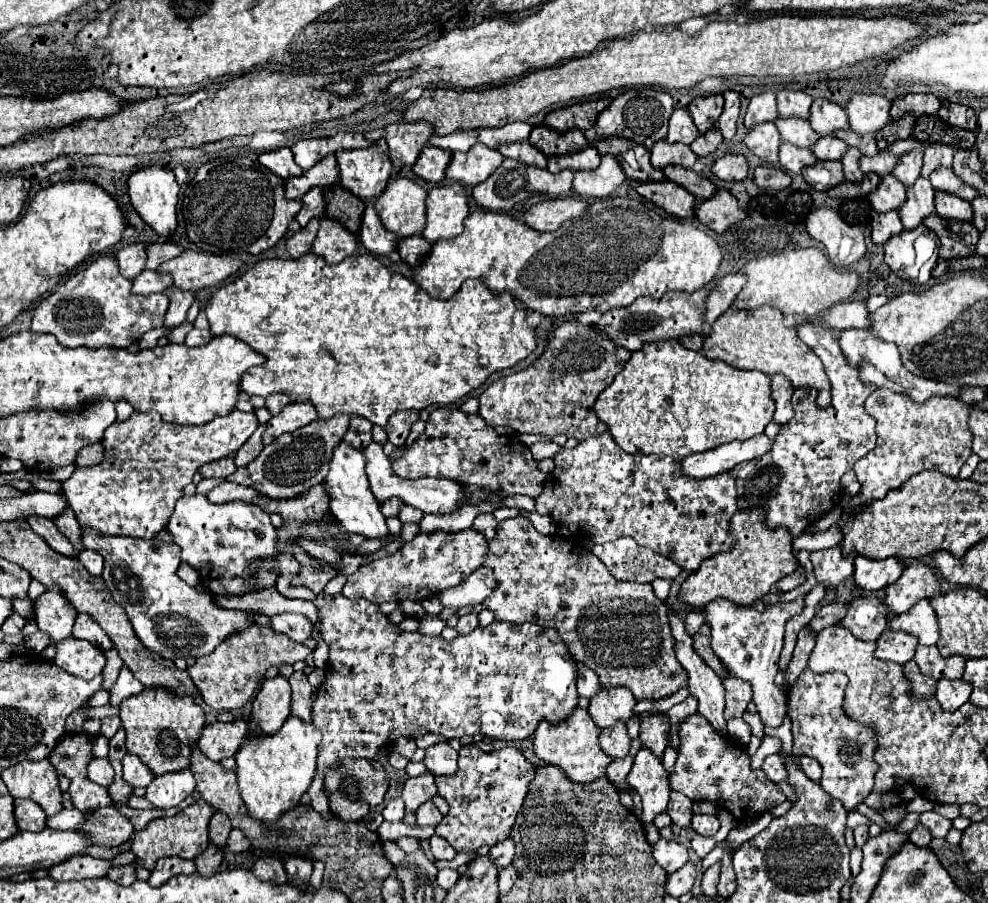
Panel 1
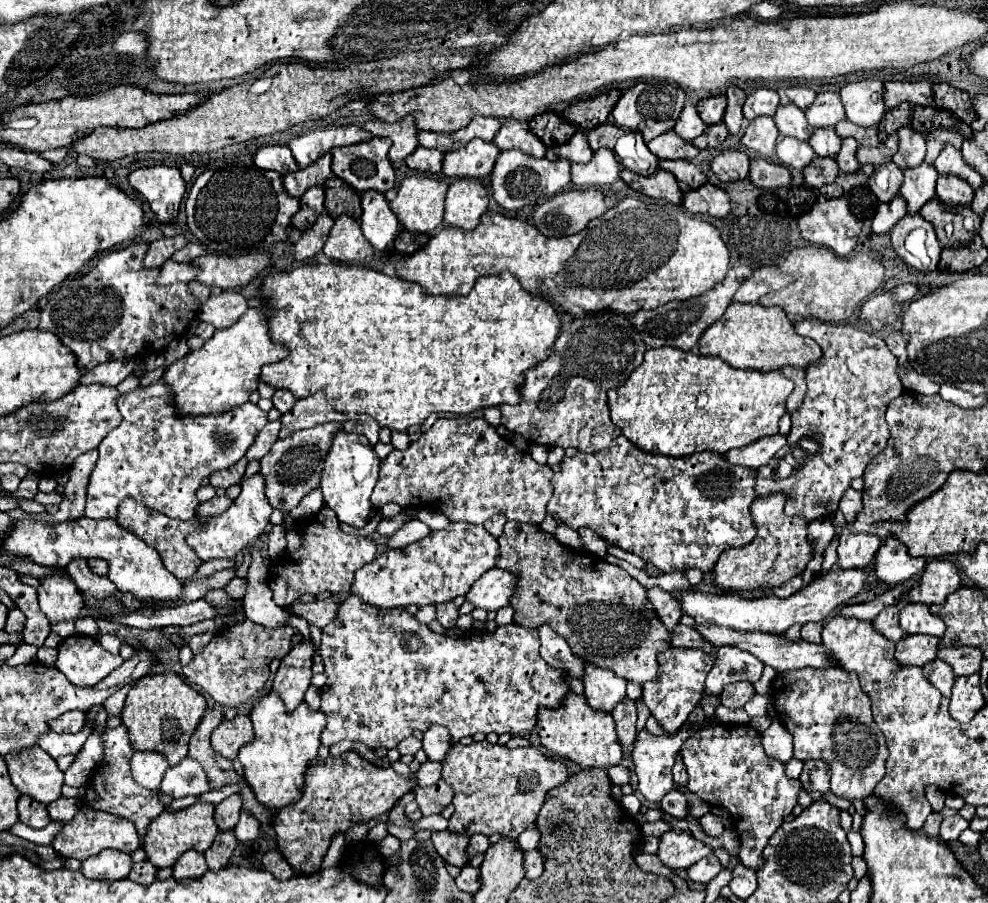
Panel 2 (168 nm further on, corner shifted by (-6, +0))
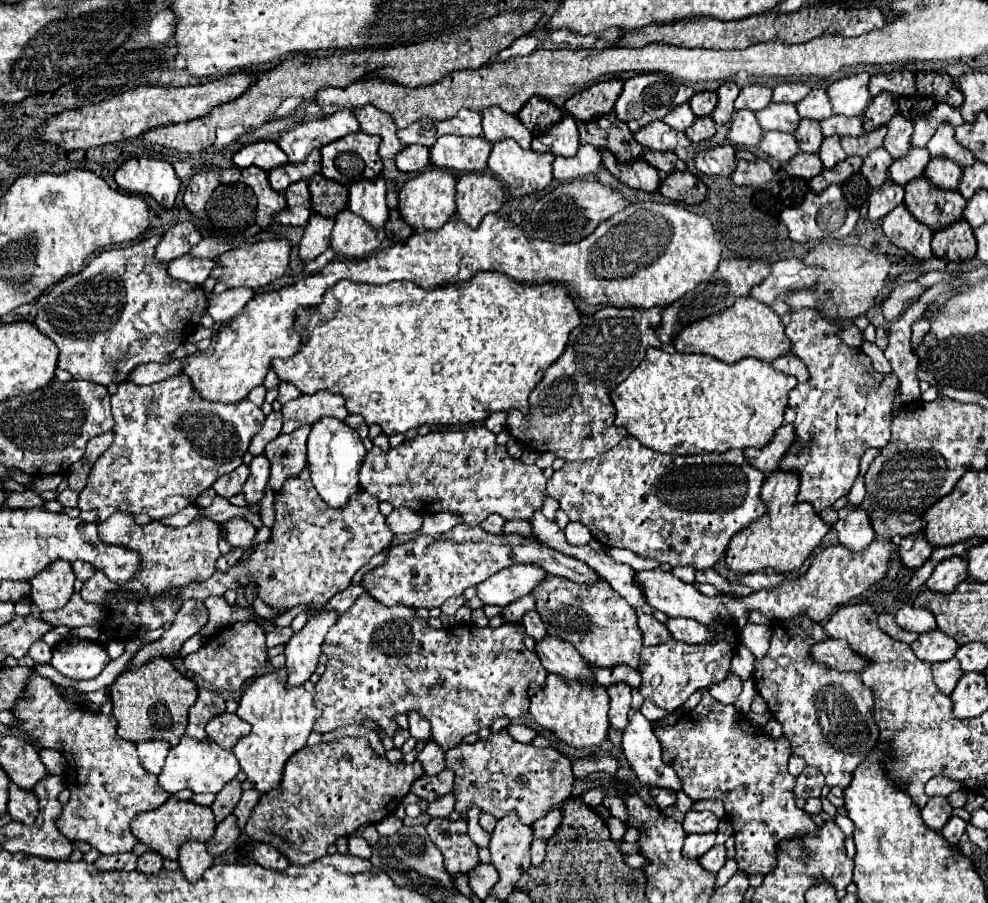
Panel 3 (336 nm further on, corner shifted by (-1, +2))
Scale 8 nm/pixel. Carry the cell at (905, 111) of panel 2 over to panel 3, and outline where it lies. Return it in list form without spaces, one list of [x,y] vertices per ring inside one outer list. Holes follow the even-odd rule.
[[[880,93],[876,97],[872,97],[870,105],[864,111],[864,117],[868,121],[872,121],[876,127],[886,125],[886,121],[896,115],[896,105],[894,105],[894,97],[892,93]]]

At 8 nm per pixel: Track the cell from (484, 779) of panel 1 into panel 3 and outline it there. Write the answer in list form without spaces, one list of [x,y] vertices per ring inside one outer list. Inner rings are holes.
[[[508,729],[490,733],[488,739],[480,739],[474,745],[462,743],[456,749],[446,751],[446,767],[456,773],[454,809],[462,813],[462,817],[466,815],[468,805],[476,803],[496,819],[502,819],[508,811],[516,811],[522,823],[532,825],[550,811],[550,805],[564,803],[572,795],[574,785],[568,757],[552,747],[538,749],[534,745],[518,743],[510,737]]]

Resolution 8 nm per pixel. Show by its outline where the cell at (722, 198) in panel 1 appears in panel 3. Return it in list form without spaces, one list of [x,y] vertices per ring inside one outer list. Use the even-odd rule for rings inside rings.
[[[674,171],[660,183],[658,193],[672,201],[700,203],[704,199],[706,187],[700,185],[698,177],[692,175],[690,171]],[[690,189],[694,189],[694,193],[690,193]]]

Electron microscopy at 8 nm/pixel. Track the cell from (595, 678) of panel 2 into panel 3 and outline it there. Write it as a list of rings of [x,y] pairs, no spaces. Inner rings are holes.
[[[546,635],[534,645],[544,669],[548,673],[558,673],[564,679],[594,679],[582,655],[566,641]]]

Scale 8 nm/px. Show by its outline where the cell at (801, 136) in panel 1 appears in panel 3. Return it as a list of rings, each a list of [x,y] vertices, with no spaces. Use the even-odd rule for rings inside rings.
[[[770,103],[762,111],[754,113],[762,131],[784,131],[794,133],[800,123],[800,115],[796,113],[794,103]]]

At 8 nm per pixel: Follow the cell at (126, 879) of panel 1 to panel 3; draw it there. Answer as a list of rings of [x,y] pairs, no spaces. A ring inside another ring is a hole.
[[[146,851],[140,859],[138,859],[138,871],[140,873],[146,873],[146,875],[154,875],[162,869],[162,855],[156,853],[156,851]]]

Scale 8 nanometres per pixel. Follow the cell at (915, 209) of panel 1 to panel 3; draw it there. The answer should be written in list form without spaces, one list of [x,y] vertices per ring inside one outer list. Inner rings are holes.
[[[910,147],[910,151],[906,153],[906,157],[900,157],[900,159],[896,159],[890,165],[888,173],[890,173],[890,177],[892,177],[894,183],[906,185],[908,181],[912,181],[912,179],[916,179],[916,177],[920,177],[924,173],[928,161],[930,161],[928,149]]]

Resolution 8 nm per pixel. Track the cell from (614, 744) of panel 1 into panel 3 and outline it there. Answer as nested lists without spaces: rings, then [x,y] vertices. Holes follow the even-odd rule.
[[[612,683],[608,685],[608,695],[610,695],[610,711],[608,711],[608,721],[614,729],[624,729],[626,727],[626,717],[630,711],[630,687],[626,683]]]

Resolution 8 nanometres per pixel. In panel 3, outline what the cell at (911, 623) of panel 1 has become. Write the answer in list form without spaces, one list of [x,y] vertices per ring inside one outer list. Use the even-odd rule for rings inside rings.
[[[904,605],[904,607],[898,609],[896,623],[902,629],[914,631],[914,633],[926,633],[926,631],[934,631],[936,629],[934,615],[928,609],[924,609],[924,607],[912,607],[912,605]]]

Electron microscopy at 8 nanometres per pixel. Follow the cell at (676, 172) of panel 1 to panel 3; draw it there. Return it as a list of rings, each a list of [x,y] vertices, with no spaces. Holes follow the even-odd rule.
[[[644,149],[644,155],[642,155],[644,161],[648,161],[654,169],[662,171],[662,173],[672,173],[672,171],[678,171],[684,167],[684,163],[670,151],[654,151],[654,149]]]

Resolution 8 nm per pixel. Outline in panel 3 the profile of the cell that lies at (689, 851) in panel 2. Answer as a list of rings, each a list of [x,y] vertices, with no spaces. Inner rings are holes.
[[[704,833],[704,835],[688,835],[684,841],[684,855],[688,857],[702,857],[710,847],[714,847],[716,833]]]

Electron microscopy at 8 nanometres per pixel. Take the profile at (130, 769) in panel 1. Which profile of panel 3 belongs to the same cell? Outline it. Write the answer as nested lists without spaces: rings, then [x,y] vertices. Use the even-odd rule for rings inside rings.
[[[148,739],[138,743],[138,757],[148,773],[158,775],[164,767],[164,759],[170,751],[170,743],[164,739]]]

